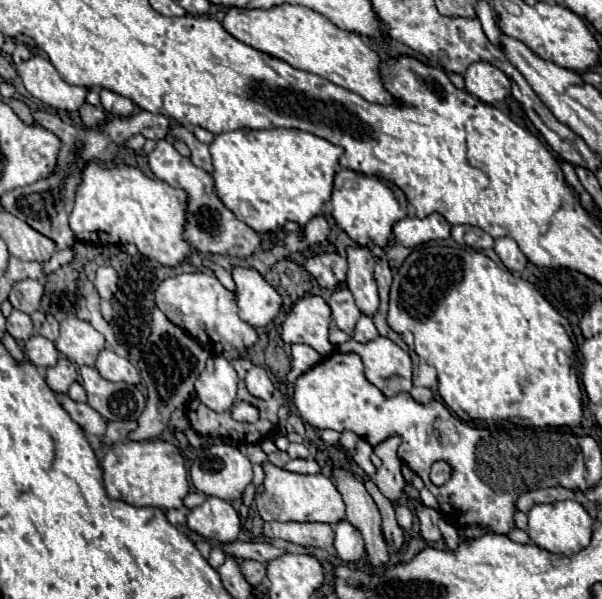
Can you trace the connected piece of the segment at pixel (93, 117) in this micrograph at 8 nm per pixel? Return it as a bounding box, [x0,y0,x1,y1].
[79,103,105,127]

